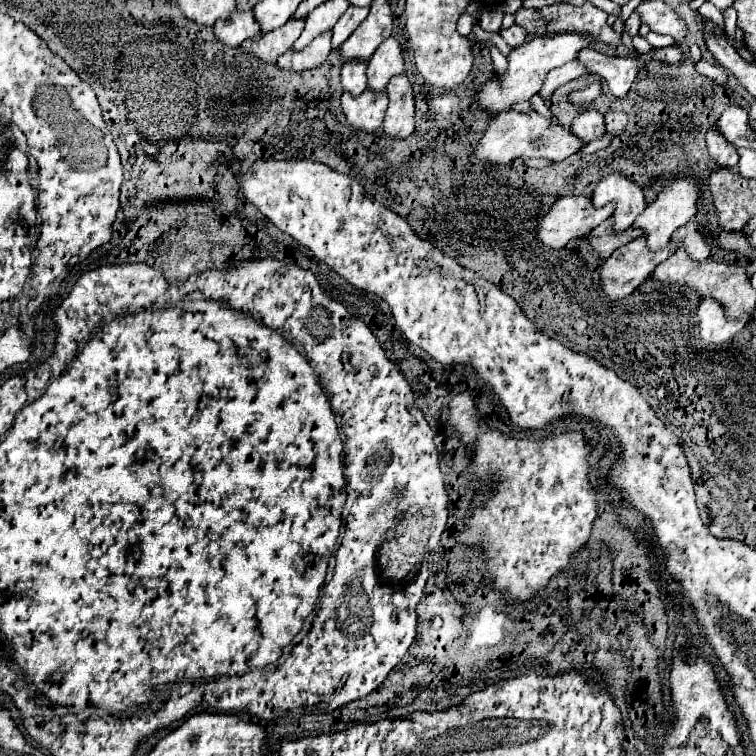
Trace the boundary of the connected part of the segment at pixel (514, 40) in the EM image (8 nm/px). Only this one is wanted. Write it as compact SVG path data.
M510 26L510 28L506 28L506 30L500 30L500 36L506 40L506 44L510 46L510 48L516 48L516 46L520 46L524 40L526 40L526 30L524 28L520 28L520 26Z

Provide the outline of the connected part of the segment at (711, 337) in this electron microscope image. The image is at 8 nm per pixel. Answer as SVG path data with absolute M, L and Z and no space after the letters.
M702 300L698 306L698 336L706 344L728 342L744 326L746 318L726 320L722 306L714 300Z

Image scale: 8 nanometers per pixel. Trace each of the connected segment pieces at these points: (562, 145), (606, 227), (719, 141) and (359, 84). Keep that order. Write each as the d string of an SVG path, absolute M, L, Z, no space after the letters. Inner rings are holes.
M514 110L500 112L492 118L486 134L470 154L470 162L488 162L494 166L508 166L516 158L546 158L550 162L566 160L582 148L582 140L578 140L570 130L546 120L540 114L520 114Z
M606 220L588 234L588 244L600 260L606 260L616 248L632 242L640 234L642 232L636 228L628 228L624 232L612 232L612 220Z
M712 128L712 130L706 134L706 142L708 142L708 154L710 154L710 158L712 158L720 168L738 166L736 148L734 148L732 144L728 144L728 142L716 132L716 128Z
M352 60L342 66L342 88L352 96L360 96L366 90L366 62Z

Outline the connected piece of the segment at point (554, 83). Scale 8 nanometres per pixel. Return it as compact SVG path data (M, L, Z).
M568 62L564 66L560 66L560 68L554 68L552 72L548 72L548 76L546 76L546 80L544 80L544 84L542 84L538 94L540 94L540 98L544 102L548 102L556 88L560 88L562 84L568 84L570 80L574 80L578 76L584 76L584 74L588 74L588 72L578 62Z

